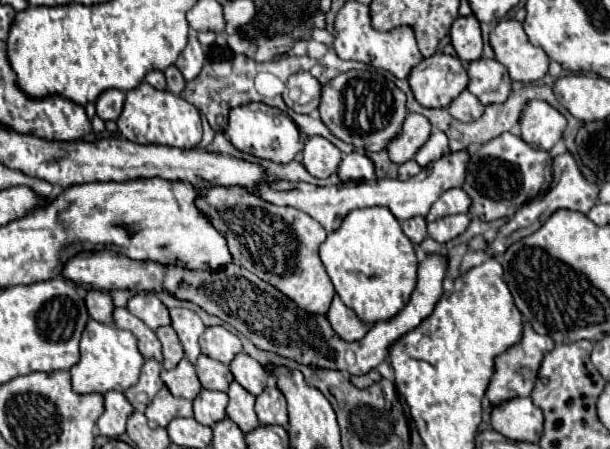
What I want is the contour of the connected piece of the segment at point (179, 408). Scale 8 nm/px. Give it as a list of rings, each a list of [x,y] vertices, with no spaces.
[[[162,388],[146,408],[150,428],[168,426],[168,422],[178,416],[192,416],[192,402],[172,396],[168,388]]]

